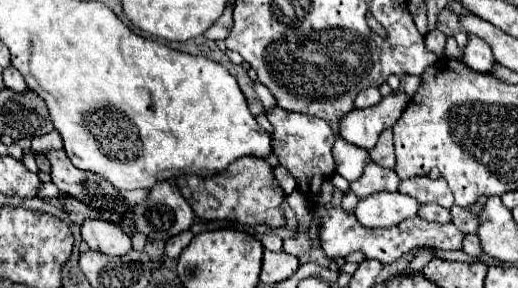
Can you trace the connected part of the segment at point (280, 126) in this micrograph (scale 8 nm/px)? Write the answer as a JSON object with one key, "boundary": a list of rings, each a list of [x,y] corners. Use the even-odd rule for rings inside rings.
{"boundary":[[[282,108],[270,110],[268,120],[274,126],[272,150],[280,156],[280,164],[292,172],[292,176],[296,178],[298,190],[310,202],[316,202],[322,182],[328,180],[334,174],[334,168],[336,168],[334,158],[332,158],[332,144],[336,140],[334,132],[320,118],[312,118],[312,116],[298,114],[298,112],[286,112]]]}

